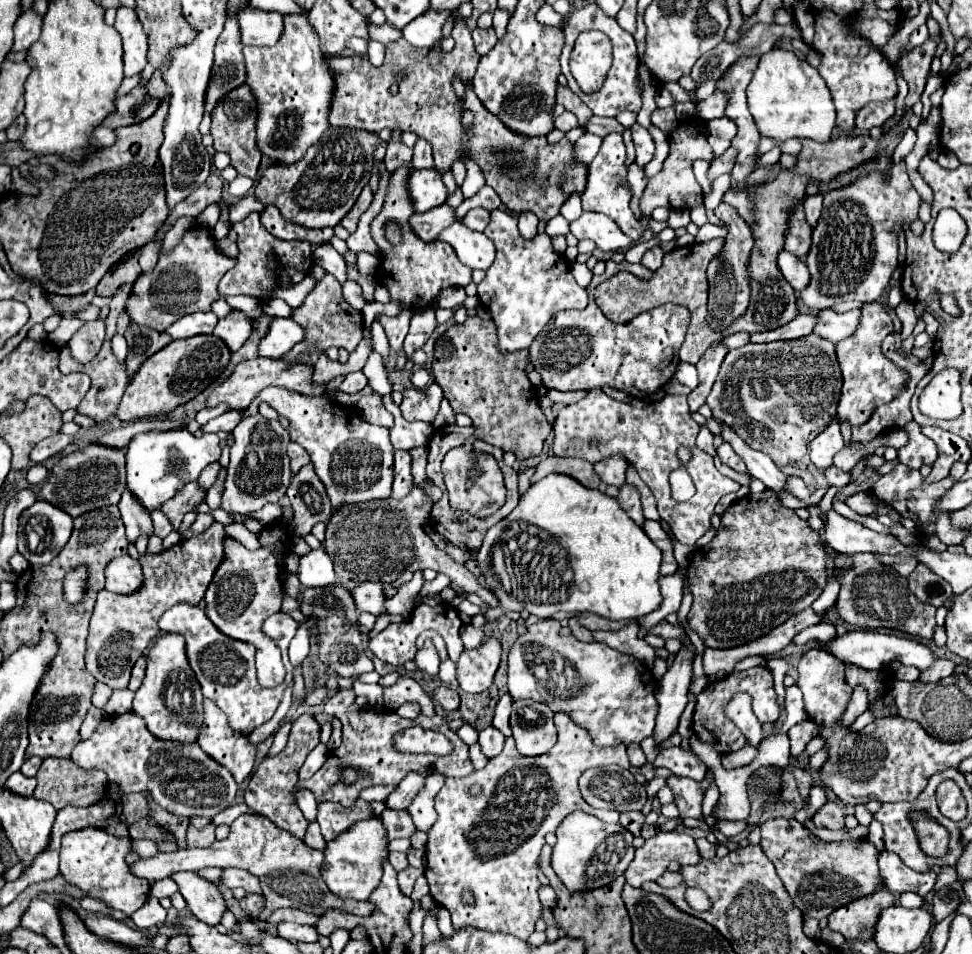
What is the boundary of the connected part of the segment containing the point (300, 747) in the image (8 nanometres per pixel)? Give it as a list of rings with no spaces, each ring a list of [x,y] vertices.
[[[302,714],[294,724],[292,724],[292,730],[290,730],[290,736],[288,736],[288,744],[286,748],[282,750],[282,754],[276,754],[276,756],[264,756],[264,760],[258,764],[258,768],[254,770],[254,774],[250,776],[250,784],[248,784],[248,790],[246,790],[246,804],[248,808],[256,810],[258,814],[266,816],[270,822],[274,822],[278,828],[282,830],[288,830],[290,834],[294,834],[296,838],[304,840],[304,834],[306,834],[306,828],[308,828],[308,822],[306,818],[302,816],[300,808],[294,804],[292,800],[292,786],[298,782],[298,770],[300,766],[304,764],[306,756],[312,752],[312,748],[320,742],[320,724],[316,722],[316,718],[312,714]]]

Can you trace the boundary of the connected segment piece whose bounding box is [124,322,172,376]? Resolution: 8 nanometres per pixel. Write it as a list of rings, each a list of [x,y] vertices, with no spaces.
[[[130,324],[130,328],[124,334],[126,342],[128,342],[128,358],[126,358],[126,368],[128,374],[132,376],[140,364],[150,358],[152,354],[156,354],[158,350],[162,350],[164,346],[168,346],[172,342],[172,338],[166,332],[156,332],[156,330],[146,330],[146,326],[138,326],[138,324]]]

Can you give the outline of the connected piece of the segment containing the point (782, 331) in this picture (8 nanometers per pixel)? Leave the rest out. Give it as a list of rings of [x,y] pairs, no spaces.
[[[800,314],[798,318],[794,318],[792,322],[788,322],[786,326],[778,328],[778,330],[752,334],[752,342],[774,342],[774,340],[794,340],[794,338],[802,338],[802,336],[812,334],[816,322],[818,322],[818,320],[816,320],[814,314]]]

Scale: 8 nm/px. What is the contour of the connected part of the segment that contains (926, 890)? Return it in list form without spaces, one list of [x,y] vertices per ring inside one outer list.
[[[884,850],[878,858],[880,864],[880,874],[884,878],[886,890],[892,894],[902,894],[902,892],[916,892],[920,896],[928,896],[936,884],[936,874],[934,872],[914,872],[902,860],[898,854]]]

